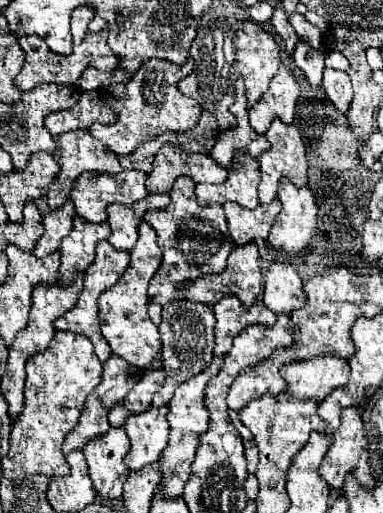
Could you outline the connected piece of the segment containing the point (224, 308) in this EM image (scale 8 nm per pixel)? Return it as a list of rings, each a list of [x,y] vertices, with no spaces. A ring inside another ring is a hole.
[[[225,296],[221,302],[213,306],[217,324],[215,324],[215,352],[213,356],[225,356],[231,350],[233,338],[251,324],[261,324],[271,328],[275,324],[277,316],[263,306],[263,302],[257,302],[253,308],[243,308],[241,302],[235,296]]]

